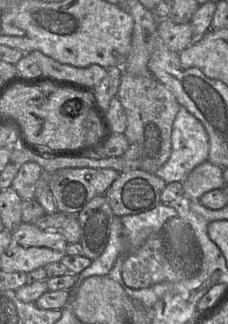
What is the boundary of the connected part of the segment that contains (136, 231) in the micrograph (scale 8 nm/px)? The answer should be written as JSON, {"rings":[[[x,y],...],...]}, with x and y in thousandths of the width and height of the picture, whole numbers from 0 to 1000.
{"rings":[[[702,627],[662,648],[531,667],[544,778],[553,769],[596,772],[658,725],[711,719],[719,691],[776,664],[768,645]]]}

